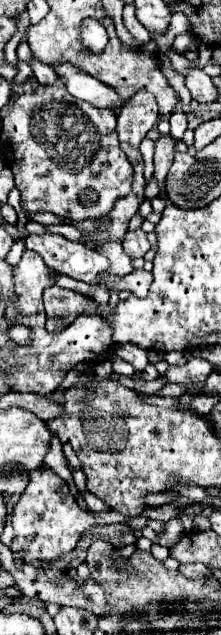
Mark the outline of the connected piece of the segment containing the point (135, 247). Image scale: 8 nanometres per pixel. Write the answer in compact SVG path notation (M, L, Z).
M136 229L136 231L128 231L124 235L122 247L128 257L136 259L136 257L144 257L144 253L150 249L150 243L146 239L146 233L142 229Z

